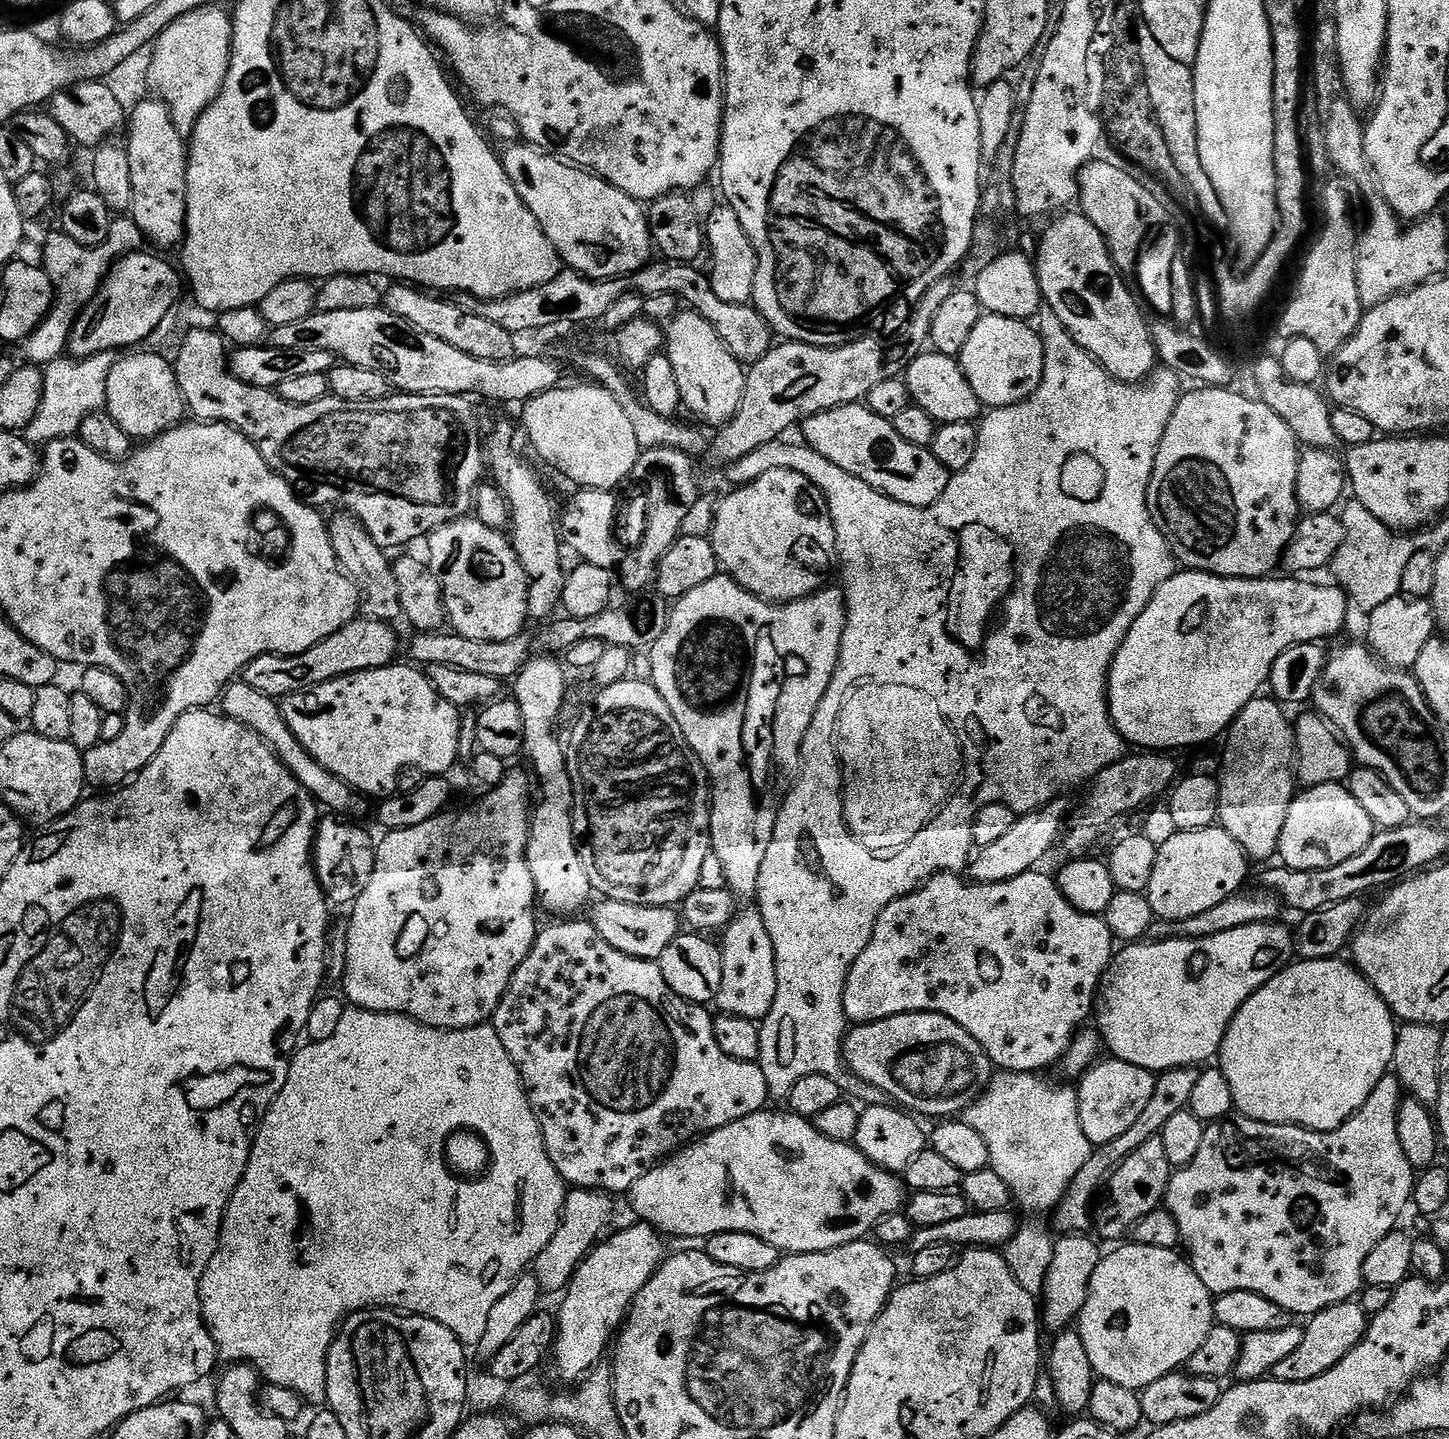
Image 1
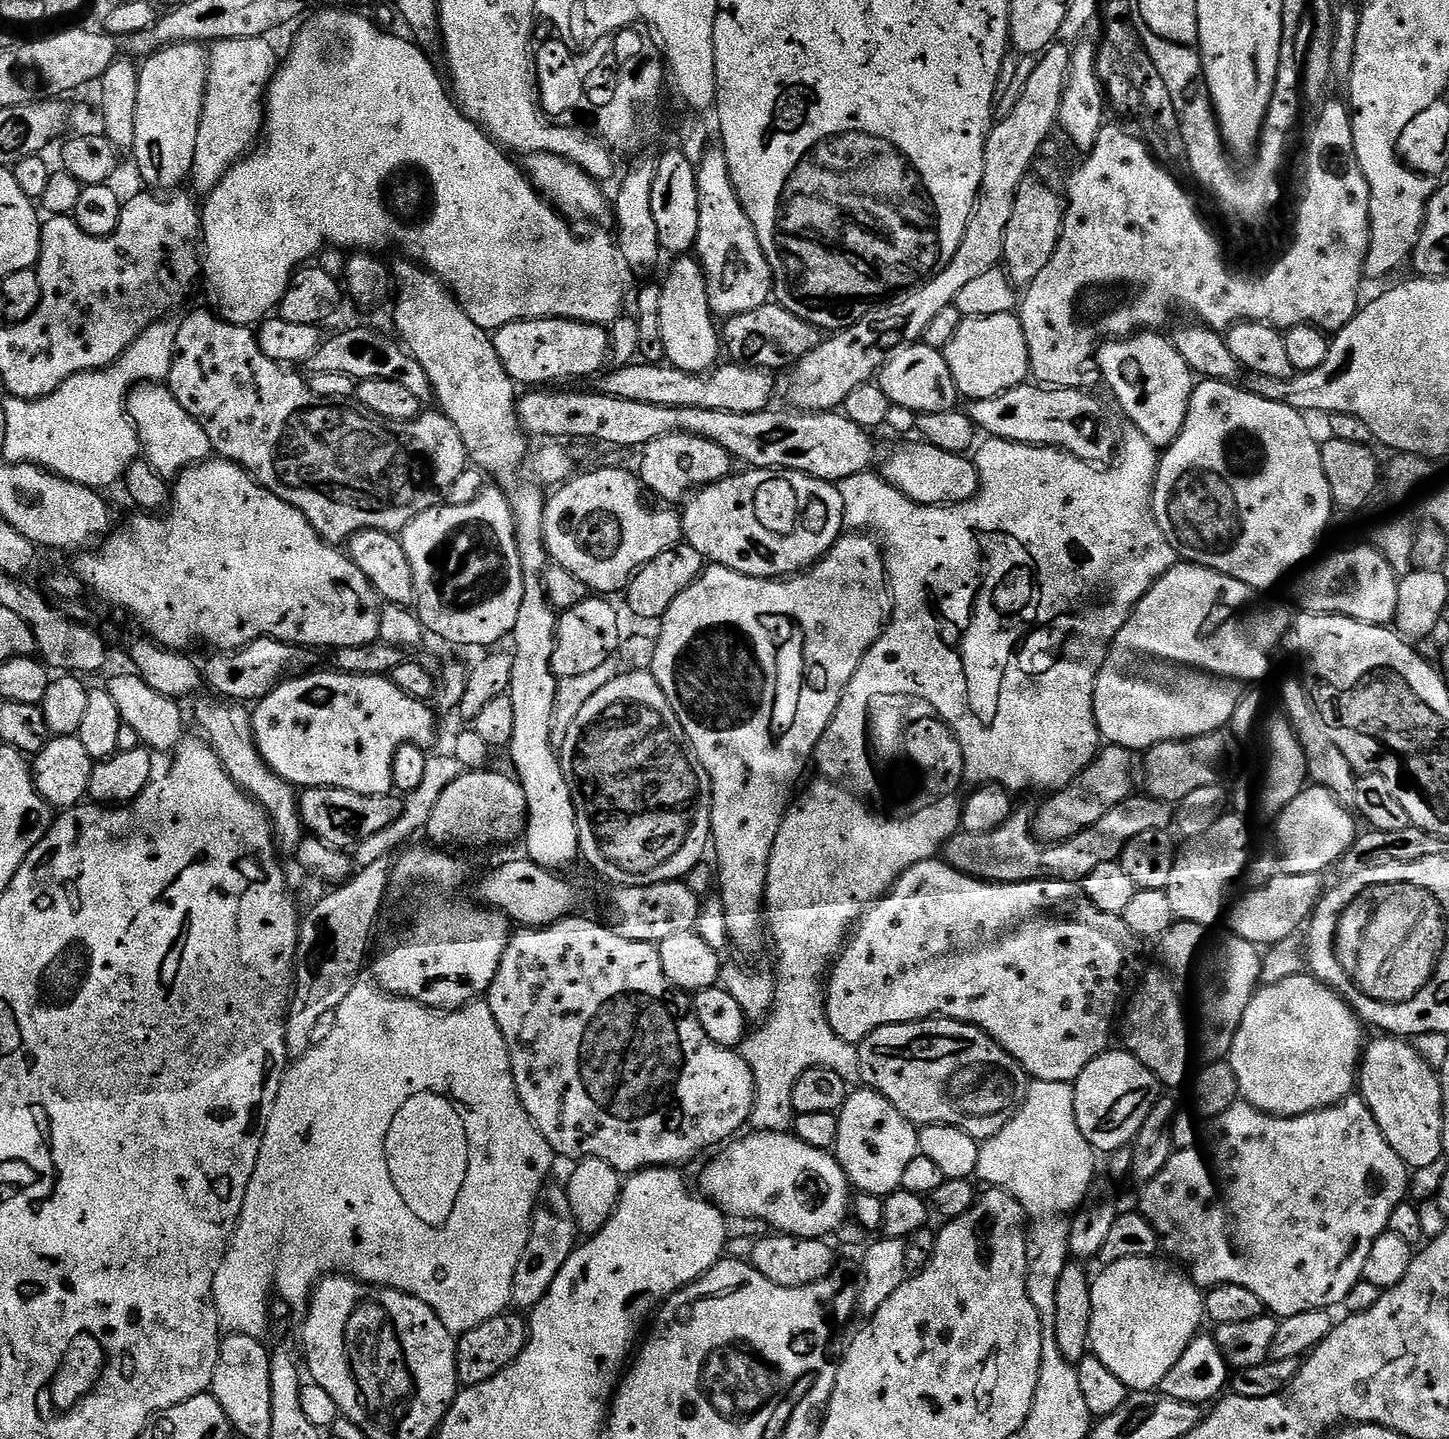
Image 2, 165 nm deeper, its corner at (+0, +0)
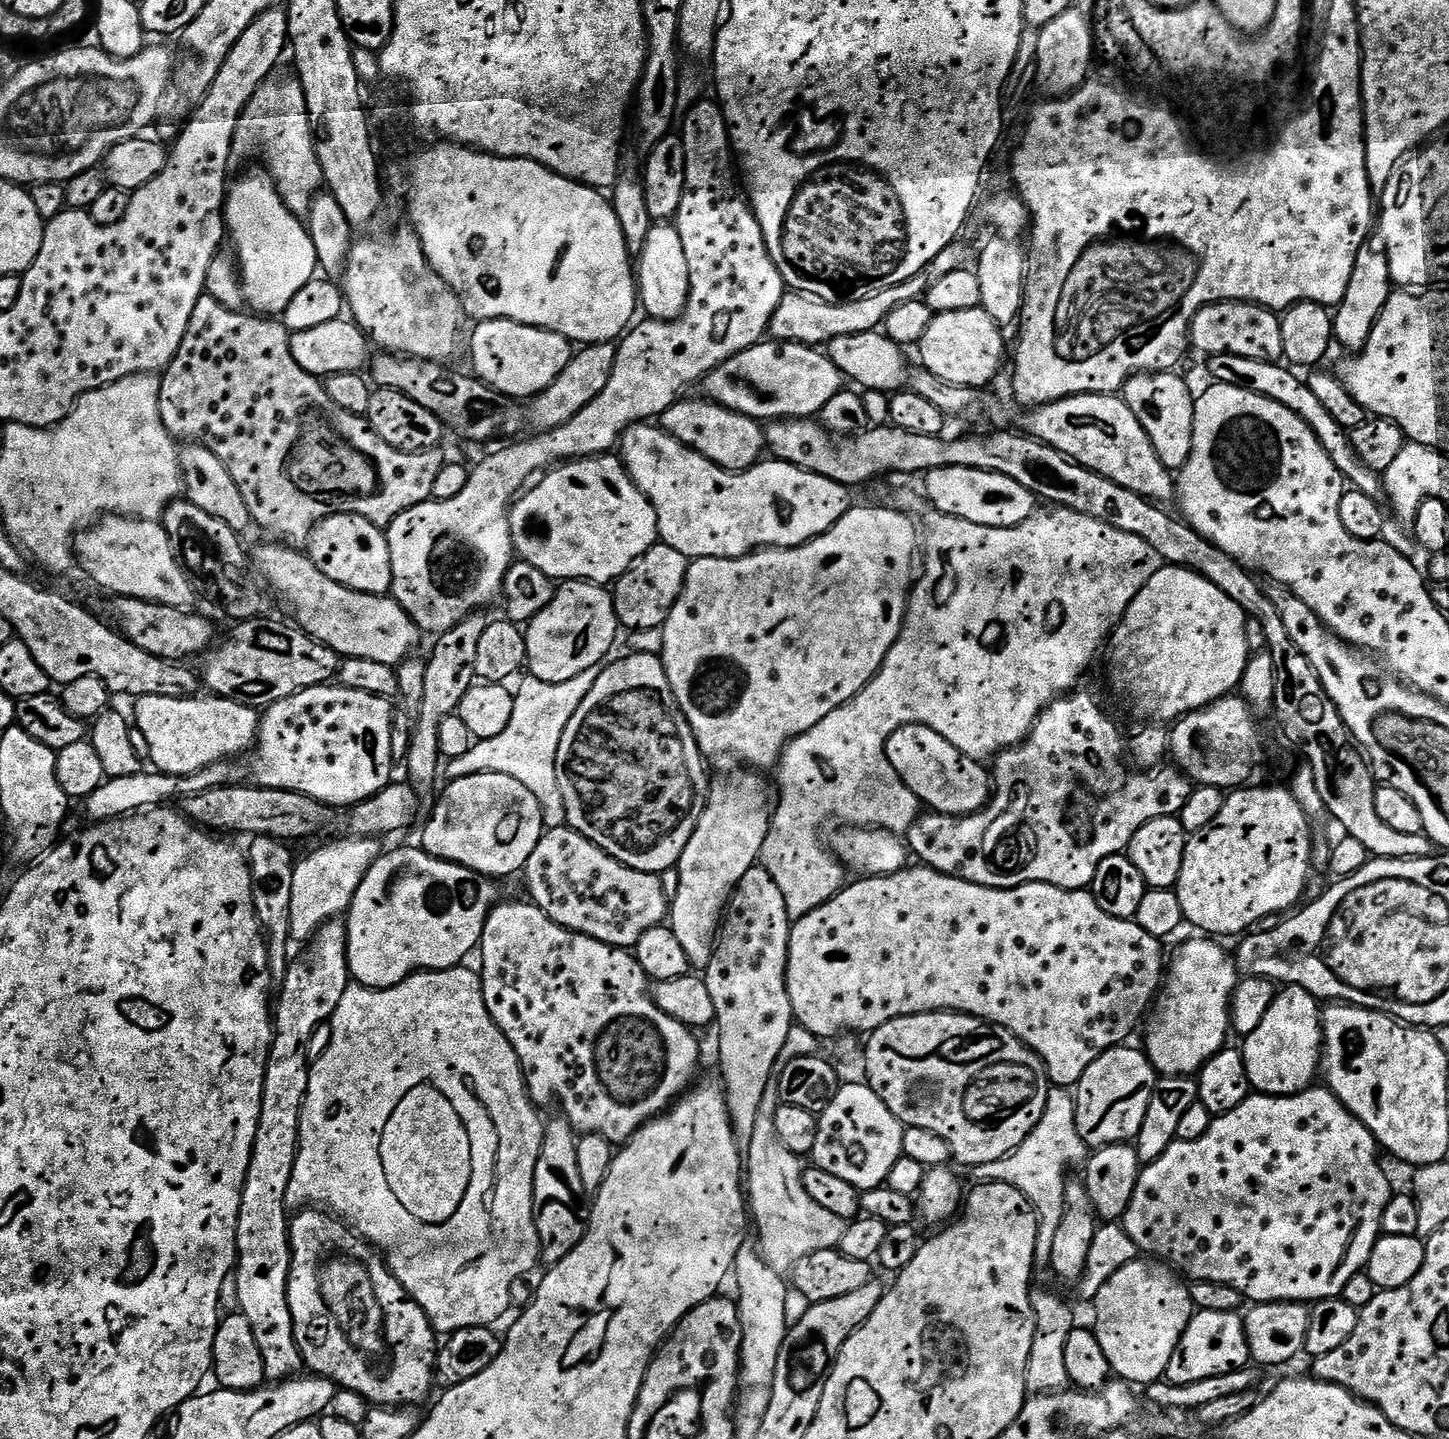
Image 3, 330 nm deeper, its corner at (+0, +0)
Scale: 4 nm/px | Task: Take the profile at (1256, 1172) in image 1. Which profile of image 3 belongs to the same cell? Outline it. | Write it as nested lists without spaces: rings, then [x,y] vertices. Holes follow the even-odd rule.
[[[1313,1086],[1296,1096],[1250,1094],[1244,1099],[1242,1106],[1234,1106],[1234,1110],[1215,1117],[1210,1130],[1206,1130],[1202,1138],[1194,1142],[1177,1140],[1168,1147],[1166,1154],[1162,1154],[1162,1158],[1141,1167],[1134,1198],[1130,1198],[1130,1206],[1122,1223],[1126,1234],[1134,1238],[1141,1253],[1179,1270],[1189,1281],[1209,1280],[1234,1286],[1234,1290],[1238,1290],[1241,1297],[1252,1304],[1273,1304],[1279,1300],[1328,1300],[1332,1296],[1340,1296],[1346,1282],[1350,1282],[1354,1274],[1367,1269],[1370,1254],[1382,1235],[1382,1210],[1386,1210],[1388,1199],[1394,1195],[1394,1188],[1380,1165],[1380,1156],[1382,1157],[1381,1149],[1370,1130],[1366,1130],[1366,1126],[1362,1126],[1362,1122],[1354,1118],[1354,1114],[1350,1114],[1350,1110],[1346,1110],[1344,1103],[1327,1087]]]

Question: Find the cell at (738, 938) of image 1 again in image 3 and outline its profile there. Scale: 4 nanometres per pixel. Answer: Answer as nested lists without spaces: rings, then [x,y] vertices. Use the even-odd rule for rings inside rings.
[[[849,507],[848,512],[842,514],[842,518],[838,518],[838,522],[834,522],[830,530],[797,548],[762,548],[758,552],[751,552],[748,556],[739,556],[733,560],[702,558],[689,563],[682,594],[678,602],[674,602],[664,623],[664,645],[659,657],[664,663],[666,678],[670,678],[670,690],[674,690],[674,698],[686,722],[690,722],[692,733],[703,756],[729,756],[730,759],[737,760],[740,763],[737,765],[740,766],[751,766],[756,770],[775,769],[779,765],[785,746],[793,738],[818,726],[818,722],[822,722],[826,714],[850,702],[876,677],[886,654],[890,654],[904,625],[908,598],[912,595],[914,587],[912,571],[918,568],[917,521],[915,524],[912,521],[915,519],[907,511],[893,508]]]

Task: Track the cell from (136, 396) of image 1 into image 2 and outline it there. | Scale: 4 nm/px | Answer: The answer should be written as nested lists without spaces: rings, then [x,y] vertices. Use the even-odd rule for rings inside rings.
[[[141,382],[137,384],[129,392],[126,403],[128,406],[128,417],[136,427],[136,433],[140,439],[140,450],[143,459],[147,460],[150,467],[163,480],[175,481],[180,473],[185,472],[193,464],[202,464],[213,455],[212,443],[210,438],[206,438],[206,430],[202,430],[202,426],[198,426],[198,422],[194,422],[194,418],[190,418],[190,414],[186,414],[186,410],[182,410],[182,405],[178,403],[178,398],[174,398],[172,391],[163,383]]]

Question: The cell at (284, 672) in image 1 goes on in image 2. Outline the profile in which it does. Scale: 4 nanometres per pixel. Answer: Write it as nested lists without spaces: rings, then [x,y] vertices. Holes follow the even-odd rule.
[[[262,638],[250,642],[236,652],[212,654],[205,664],[202,664],[202,680],[205,685],[213,688],[217,697],[228,702],[259,702],[268,695],[277,684],[285,678],[304,674],[313,667],[313,653],[307,648],[294,644],[283,644],[281,640]]]

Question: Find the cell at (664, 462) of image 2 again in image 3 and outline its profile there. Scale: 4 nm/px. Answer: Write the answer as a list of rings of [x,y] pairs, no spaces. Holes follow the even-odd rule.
[[[707,398],[688,399],[677,400],[670,410],[662,413],[658,418],[659,427],[728,472],[744,472],[760,463],[766,452],[766,432],[761,421],[724,408]]]

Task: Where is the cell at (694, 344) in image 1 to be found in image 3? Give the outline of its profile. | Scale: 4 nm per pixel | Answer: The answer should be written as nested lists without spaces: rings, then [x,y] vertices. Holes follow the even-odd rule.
[[[653,223],[647,242],[638,254],[638,300],[654,320],[678,320],[692,295],[692,262],[675,223]]]

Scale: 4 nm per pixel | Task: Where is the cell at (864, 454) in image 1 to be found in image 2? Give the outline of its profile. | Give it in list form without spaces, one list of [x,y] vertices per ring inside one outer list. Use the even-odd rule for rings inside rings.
[[[923,442],[915,443],[904,444],[885,458],[878,472],[886,483],[894,486],[915,504],[961,504],[976,495],[980,489],[980,476],[976,472],[975,463],[967,455],[938,450]]]

